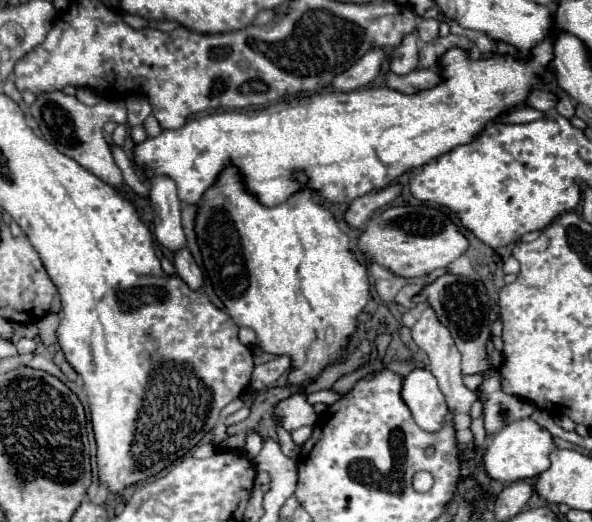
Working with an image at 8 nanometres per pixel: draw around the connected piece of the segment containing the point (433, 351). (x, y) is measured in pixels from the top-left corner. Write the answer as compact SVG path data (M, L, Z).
M425 308L419 316L419 320L415 322L415 326L411 328L411 334L413 334L413 340L415 344L427 352L429 356L429 370L431 374L437 378L439 382L439 388L441 392L445 394L447 398L447 406L449 410L455 414L455 432L457 432L457 442L467 442L471 448L473 448L473 436L471 436L471 430L469 430L469 408L471 404L477 400L477 394L469 388L463 386L463 376L461 376L461 354L457 350L457 346L453 344L453 336L449 332L449 328L445 328L445 324L441 324L437 320L437 314L433 312L433 308Z

